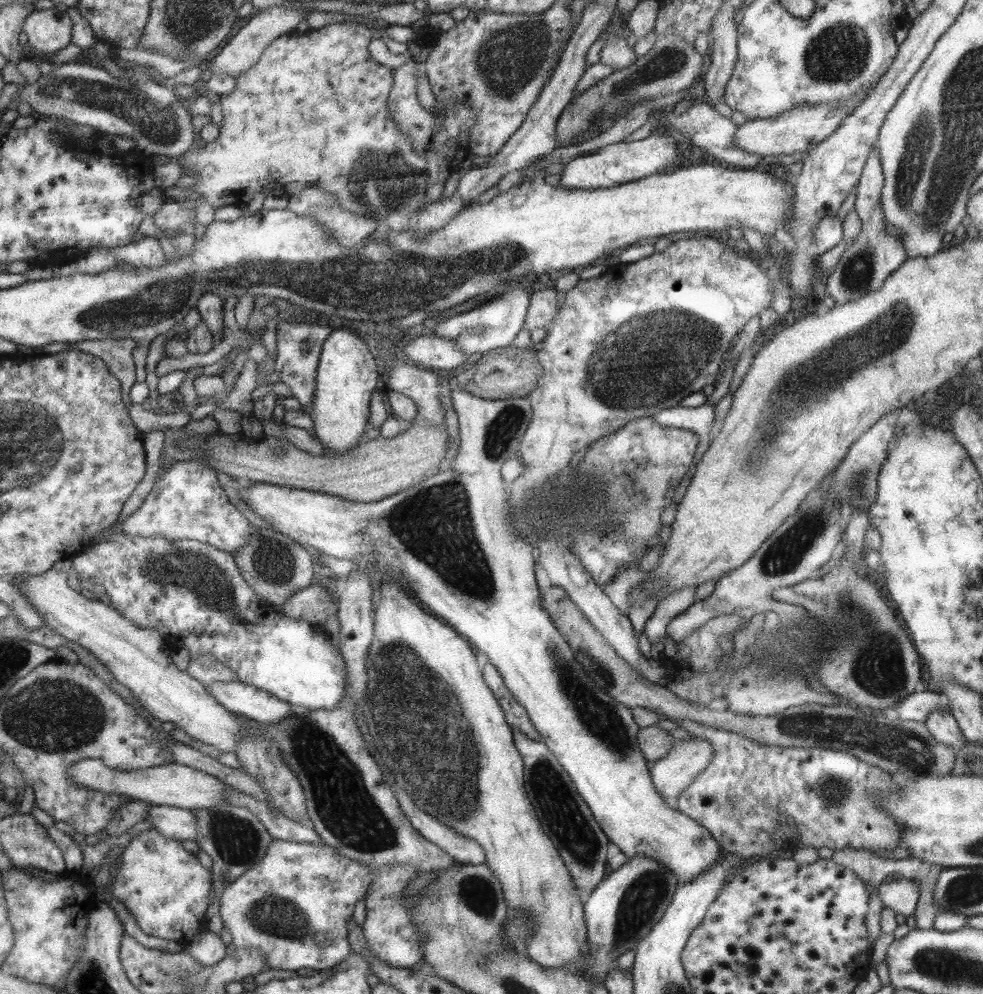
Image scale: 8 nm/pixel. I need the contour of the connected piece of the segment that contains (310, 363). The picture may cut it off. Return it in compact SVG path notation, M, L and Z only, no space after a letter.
M281 321L276 329L276 357L273 363L273 372L278 374L281 383L285 384L292 393L292 397L298 400L302 410L310 410L314 399L314 378L318 367L318 358L324 338L329 336L335 325L308 324L306 321L299 323L287 323Z

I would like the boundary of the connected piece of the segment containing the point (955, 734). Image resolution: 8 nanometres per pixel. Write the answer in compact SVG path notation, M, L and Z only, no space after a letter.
M945 709L930 713L923 723L927 728L927 732L937 742L944 744L946 747L951 747L954 750L954 754L956 754L967 742L953 716Z

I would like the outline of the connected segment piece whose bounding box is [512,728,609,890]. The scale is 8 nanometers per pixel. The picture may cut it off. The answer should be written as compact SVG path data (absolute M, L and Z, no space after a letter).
M512 728L512 739L523 761L523 788L543 832L557 848L561 861L576 886L581 890L592 889L607 875L605 850L609 843L608 838L595 822L586 802L575 790L571 777L547 745L531 740L515 728Z

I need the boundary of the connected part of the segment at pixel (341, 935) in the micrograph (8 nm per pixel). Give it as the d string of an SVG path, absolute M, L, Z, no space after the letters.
M272 838L261 861L251 866L251 868L248 868L241 876L239 876L239 878L231 881L223 889L223 892L219 897L219 910L222 924L229 931L234 946L237 949L245 947L251 947L252 950L255 950L255 948L259 949L266 956L268 969L297 970L298 968L311 968L319 971L321 969L336 966L344 960L344 958L352 952L348 941L348 922L350 922L355 905L364 898L364 895L369 888L371 877L365 864L359 863L357 860L349 860L343 857L344 856L341 855L336 848L326 845L325 843L319 846Z

